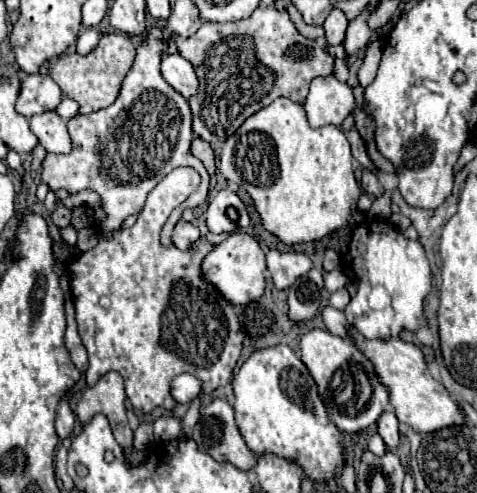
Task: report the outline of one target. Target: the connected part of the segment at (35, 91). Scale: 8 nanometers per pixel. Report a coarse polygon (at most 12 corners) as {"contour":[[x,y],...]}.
{"contour":[[48,73],[26,75],[16,111],[52,111],[62,91]]}

